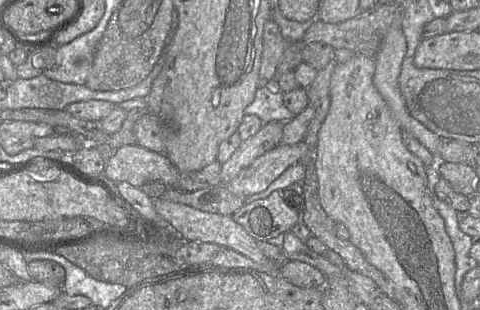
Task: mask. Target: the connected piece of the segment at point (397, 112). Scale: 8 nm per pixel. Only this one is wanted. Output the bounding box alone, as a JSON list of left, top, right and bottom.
[373,27,441,158]

